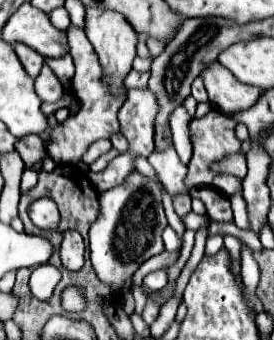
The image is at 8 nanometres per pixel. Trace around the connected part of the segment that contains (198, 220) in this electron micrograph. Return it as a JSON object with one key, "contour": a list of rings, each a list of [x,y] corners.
{"contour":[[[188,214],[184,218],[184,225],[186,229],[200,230],[204,228],[206,224],[210,224],[210,218],[204,214],[204,216],[198,216],[198,214]]]}

